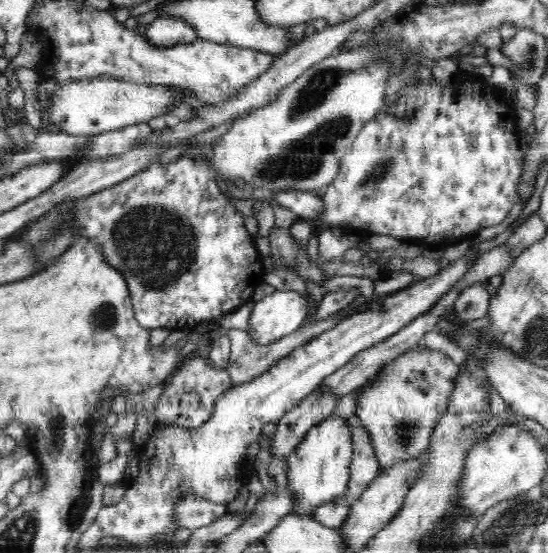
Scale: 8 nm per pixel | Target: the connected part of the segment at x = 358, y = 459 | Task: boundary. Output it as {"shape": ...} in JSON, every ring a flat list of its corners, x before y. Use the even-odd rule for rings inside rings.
{"shape":[[356,415,346,419,350,425,353,455,350,465,350,478,343,500,351,506,360,499,368,485,382,471,375,455,369,432,362,428]]}

